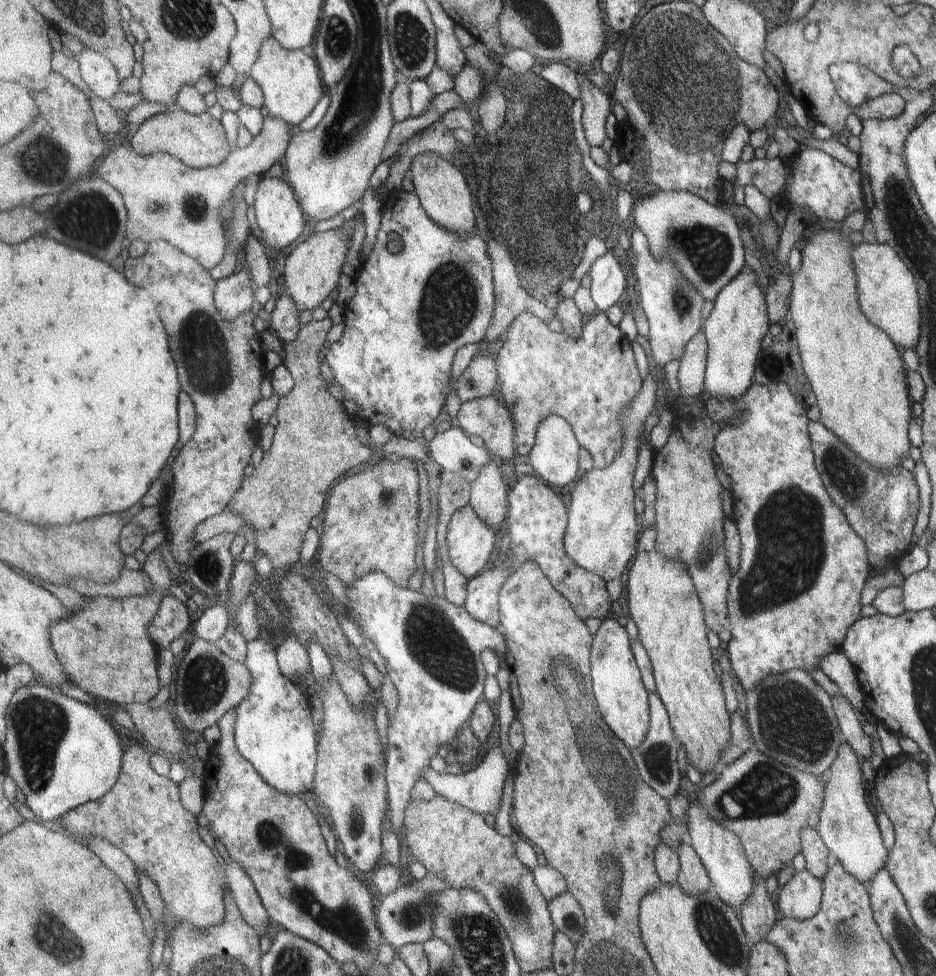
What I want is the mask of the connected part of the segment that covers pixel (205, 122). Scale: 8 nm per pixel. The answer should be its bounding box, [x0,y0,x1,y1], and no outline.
[130,107,233,169]

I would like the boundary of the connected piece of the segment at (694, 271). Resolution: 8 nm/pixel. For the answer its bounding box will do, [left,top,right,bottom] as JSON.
[633,190,747,300]

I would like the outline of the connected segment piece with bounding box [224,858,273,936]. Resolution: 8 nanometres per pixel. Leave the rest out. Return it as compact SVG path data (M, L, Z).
M234 858L226 864L227 875L234 897L241 908L246 920L258 929L263 936L268 932L268 925L273 921L268 909L263 903L258 887L244 867Z

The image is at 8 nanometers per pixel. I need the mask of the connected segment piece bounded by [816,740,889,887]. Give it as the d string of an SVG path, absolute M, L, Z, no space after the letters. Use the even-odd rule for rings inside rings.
M844 740L836 760L825 775L824 802L816 828L845 871L867 887L879 869L885 868L889 850L884 846L874 810L868 801L869 793L860 768L860 758Z

